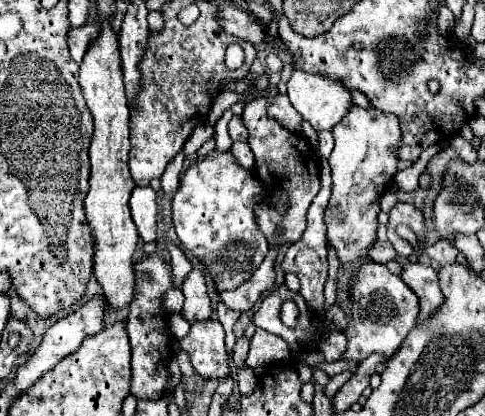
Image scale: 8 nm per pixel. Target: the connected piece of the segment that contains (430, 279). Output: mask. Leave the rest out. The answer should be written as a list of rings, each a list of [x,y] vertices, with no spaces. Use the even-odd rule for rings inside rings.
[[[402,261],[400,279],[404,279],[404,283],[418,295],[418,303],[420,303],[418,321],[426,321],[440,307],[440,303],[444,303],[444,297],[440,295],[436,271],[430,265],[424,265],[420,261],[416,263]]]

